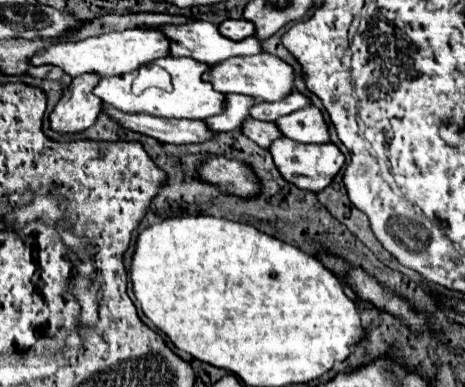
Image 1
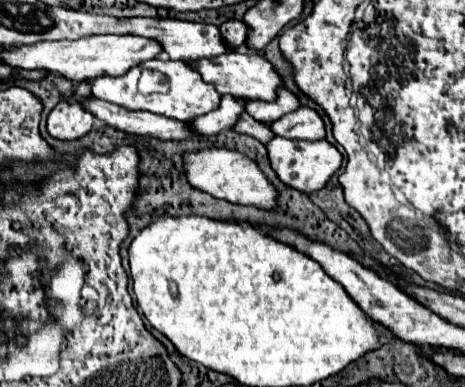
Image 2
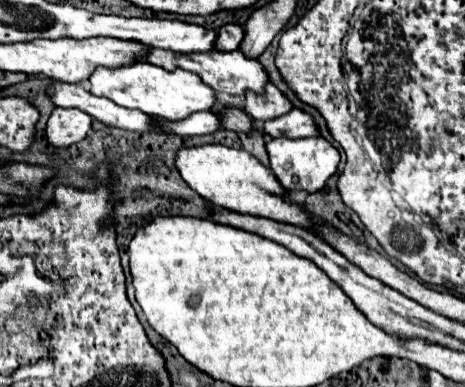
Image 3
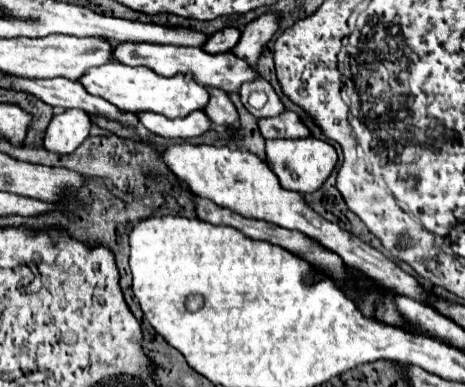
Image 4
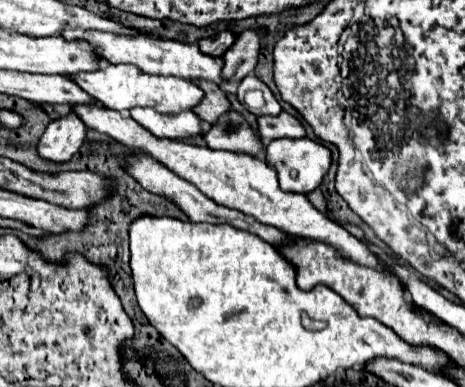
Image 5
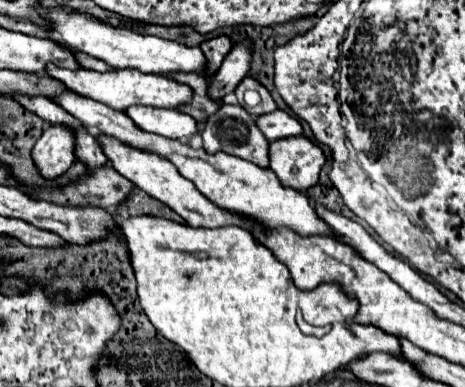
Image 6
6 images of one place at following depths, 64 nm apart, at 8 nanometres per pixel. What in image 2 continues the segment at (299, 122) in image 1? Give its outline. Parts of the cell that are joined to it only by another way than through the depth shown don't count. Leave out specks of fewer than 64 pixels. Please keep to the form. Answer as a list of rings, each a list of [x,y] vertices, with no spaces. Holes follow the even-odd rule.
[[[300,106],[294,112],[284,114],[280,120],[274,120],[270,124],[270,130],[276,136],[292,140],[322,140],[326,136],[322,118],[306,106]]]

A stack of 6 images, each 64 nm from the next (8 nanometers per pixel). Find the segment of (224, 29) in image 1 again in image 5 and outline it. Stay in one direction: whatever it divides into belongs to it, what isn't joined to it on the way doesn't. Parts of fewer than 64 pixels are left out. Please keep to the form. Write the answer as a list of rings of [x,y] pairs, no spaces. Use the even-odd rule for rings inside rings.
[[[220,32],[212,38],[204,38],[198,42],[200,50],[208,56],[222,56],[234,44],[234,36],[230,32]]]

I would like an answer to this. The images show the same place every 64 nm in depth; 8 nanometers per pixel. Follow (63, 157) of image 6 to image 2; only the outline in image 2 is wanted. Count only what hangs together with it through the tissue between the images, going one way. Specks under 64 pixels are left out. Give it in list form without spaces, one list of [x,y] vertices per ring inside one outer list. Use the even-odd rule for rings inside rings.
[[[76,96],[72,100],[60,100],[48,116],[48,134],[58,140],[78,140],[90,132],[94,116],[80,106]]]

